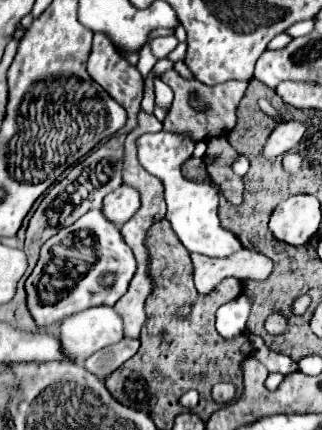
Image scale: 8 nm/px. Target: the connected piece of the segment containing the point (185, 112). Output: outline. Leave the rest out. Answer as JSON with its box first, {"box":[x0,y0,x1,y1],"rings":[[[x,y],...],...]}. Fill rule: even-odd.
{"box":[160,70,248,140],"rings":[[[174,70],[164,72],[160,78],[164,82],[170,82],[172,84],[172,92],[174,92],[174,102],[172,102],[166,120],[164,120],[164,130],[166,132],[188,134],[188,136],[206,136],[206,140],[210,140],[210,138],[220,136],[220,134],[224,136],[224,134],[228,134],[234,128],[234,124],[236,124],[236,108],[238,108],[242,96],[244,96],[244,90],[246,90],[248,82],[230,80],[230,82],[224,82],[224,84],[206,86],[206,84],[202,84],[198,80],[184,80]],[[192,94],[202,98],[206,102],[208,110],[196,110],[196,108],[188,106],[188,96],[192,96]]]}

